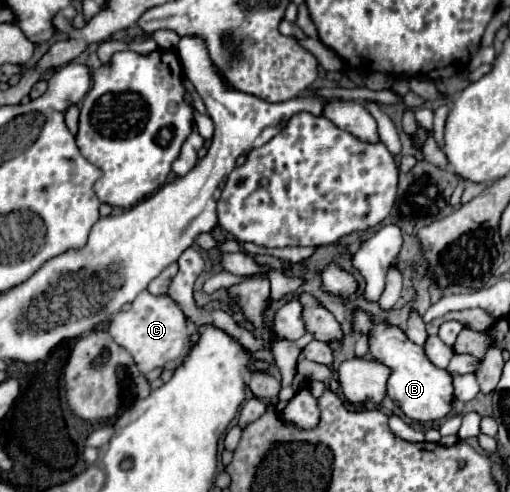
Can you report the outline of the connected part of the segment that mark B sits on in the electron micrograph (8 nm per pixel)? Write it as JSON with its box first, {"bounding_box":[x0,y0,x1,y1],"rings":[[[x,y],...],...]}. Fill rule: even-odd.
{"bounding_box":[352,311,454,421],"rings":[[[352,311],[352,323],[356,331],[362,331],[370,337],[370,355],[392,369],[388,379],[388,397],[396,407],[404,411],[412,421],[440,421],[450,415],[454,405],[454,385],[452,375],[446,369],[436,369],[432,361],[428,361],[422,347],[412,343],[400,329],[388,327],[386,323],[376,323],[362,311]]]}

